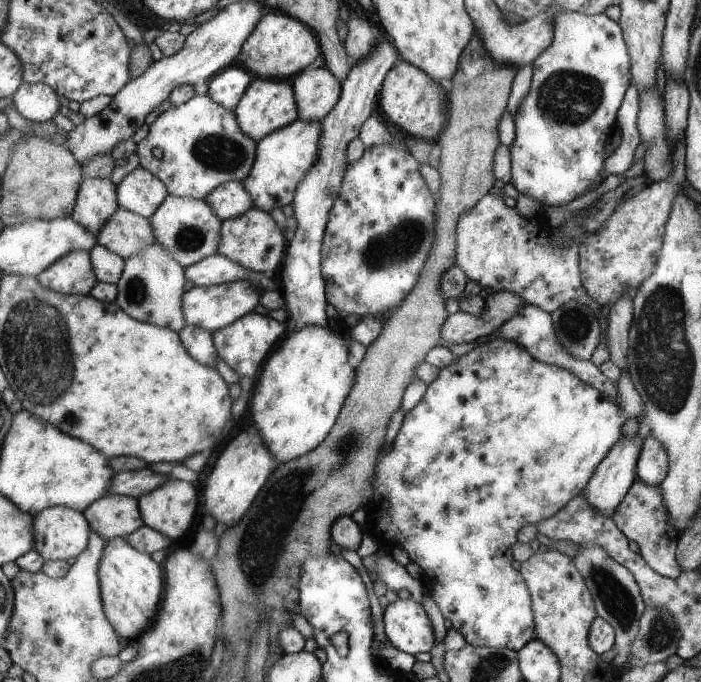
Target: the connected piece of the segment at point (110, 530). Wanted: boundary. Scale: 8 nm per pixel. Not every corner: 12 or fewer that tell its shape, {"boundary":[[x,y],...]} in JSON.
{"boundary":[[105,495],[82,510],[108,543],[144,525],[139,500]]}

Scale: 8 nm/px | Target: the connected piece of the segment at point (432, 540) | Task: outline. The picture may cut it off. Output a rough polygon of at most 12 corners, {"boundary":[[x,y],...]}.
{"boundary":[[493,336],[381,448],[364,532],[466,644],[518,651],[525,524],[620,406]]}

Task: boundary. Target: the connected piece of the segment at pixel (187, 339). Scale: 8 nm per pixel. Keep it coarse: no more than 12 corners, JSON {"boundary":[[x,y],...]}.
{"boundary":[[186,324],[179,330],[185,350],[203,366],[215,368],[212,334]]}

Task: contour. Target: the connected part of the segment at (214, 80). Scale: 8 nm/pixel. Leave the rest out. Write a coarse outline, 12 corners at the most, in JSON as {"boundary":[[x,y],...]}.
{"boundary":[[229,65],[207,80],[207,94],[233,110],[253,76]]}

